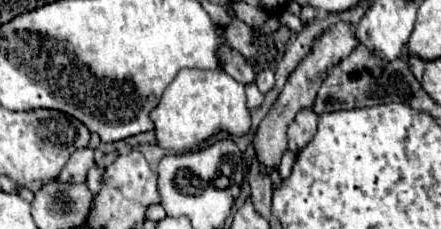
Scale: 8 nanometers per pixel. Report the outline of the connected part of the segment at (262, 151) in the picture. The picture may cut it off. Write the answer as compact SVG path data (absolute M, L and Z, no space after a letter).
M339 22L337 26L333 26L327 34L323 34L317 42L315 42L315 48L313 52L301 62L301 66L289 76L279 100L275 102L273 110L265 116L265 120L261 122L257 134L255 134L255 140L253 140L253 148L255 148L255 156L257 156L257 162L261 164L261 172L263 174L271 174L273 170L279 168L281 164L281 158L283 154L289 150L287 146L287 128L289 124L295 120L295 116L305 110L305 108L311 108L313 102L315 102L315 96L323 84L323 80L327 78L327 72L331 72L331 68L335 64L339 64L339 60L347 58L353 48L357 46L357 40L355 40L355 30L343 22Z

